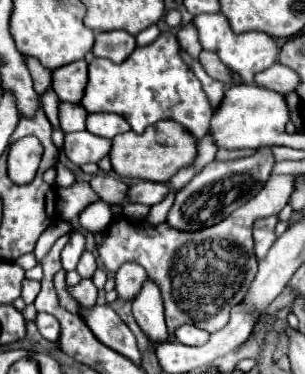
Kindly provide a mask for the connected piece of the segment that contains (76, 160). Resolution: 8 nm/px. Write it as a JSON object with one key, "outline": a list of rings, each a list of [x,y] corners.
{"outline":[[[88,131],[78,133],[66,133],[64,137],[64,155],[74,165],[86,165],[86,163],[98,163],[102,157],[108,155],[112,141],[96,137]]]}

